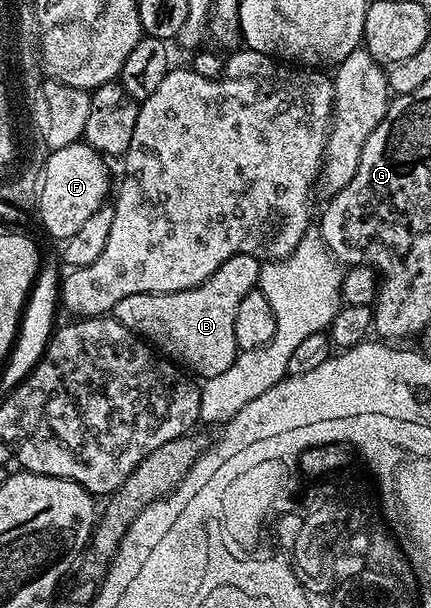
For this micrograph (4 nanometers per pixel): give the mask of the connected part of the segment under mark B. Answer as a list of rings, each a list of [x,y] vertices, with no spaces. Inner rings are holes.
[[[234,255],[197,289],[126,295],[126,299],[116,305],[114,316],[133,333],[151,342],[165,358],[179,363],[197,378],[222,375],[222,371],[234,363],[238,352],[234,339],[234,314],[244,296],[257,288],[261,264],[254,255]]]

